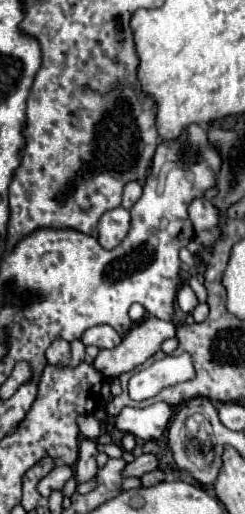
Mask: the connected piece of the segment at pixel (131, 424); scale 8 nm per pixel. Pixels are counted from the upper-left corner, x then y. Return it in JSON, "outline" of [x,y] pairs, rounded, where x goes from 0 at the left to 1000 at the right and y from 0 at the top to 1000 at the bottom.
{"outline":[[[633,784],[592,796],[510,792],[469,811],[469,835],[502,842],[535,842],[584,858],[641,854],[682,835],[698,804],[706,804],[706,792],[682,784]]]}

